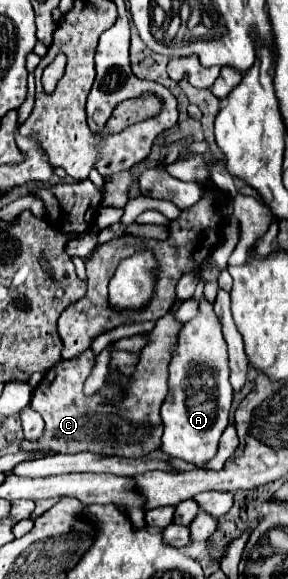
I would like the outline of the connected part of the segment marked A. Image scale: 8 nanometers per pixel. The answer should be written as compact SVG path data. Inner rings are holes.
M201 296L199 312L181 326L177 348L169 362L169 392L161 406L165 426L161 450L197 466L211 460L217 452L219 438L229 424L231 400L233 388L229 384L229 356L221 320L213 312L213 304Z

